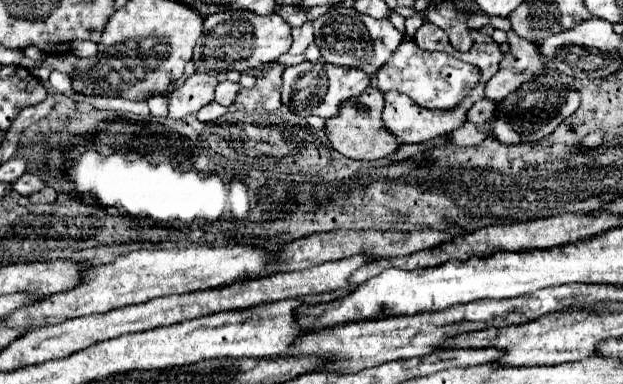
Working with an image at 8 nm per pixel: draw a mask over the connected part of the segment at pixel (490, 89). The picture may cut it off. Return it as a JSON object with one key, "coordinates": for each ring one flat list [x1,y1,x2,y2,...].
{"coordinates":[[513,30,507,34,507,38,511,50,505,54,499,72,485,86,485,98,493,102,501,102,521,84,537,78,543,72,543,58,533,42,519,38]]}

